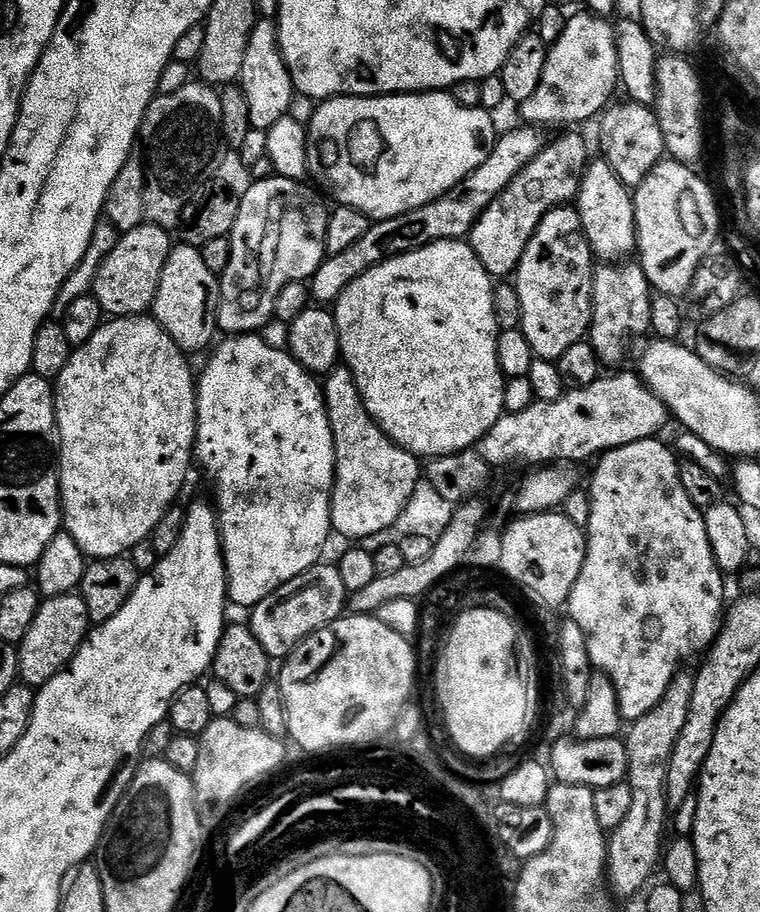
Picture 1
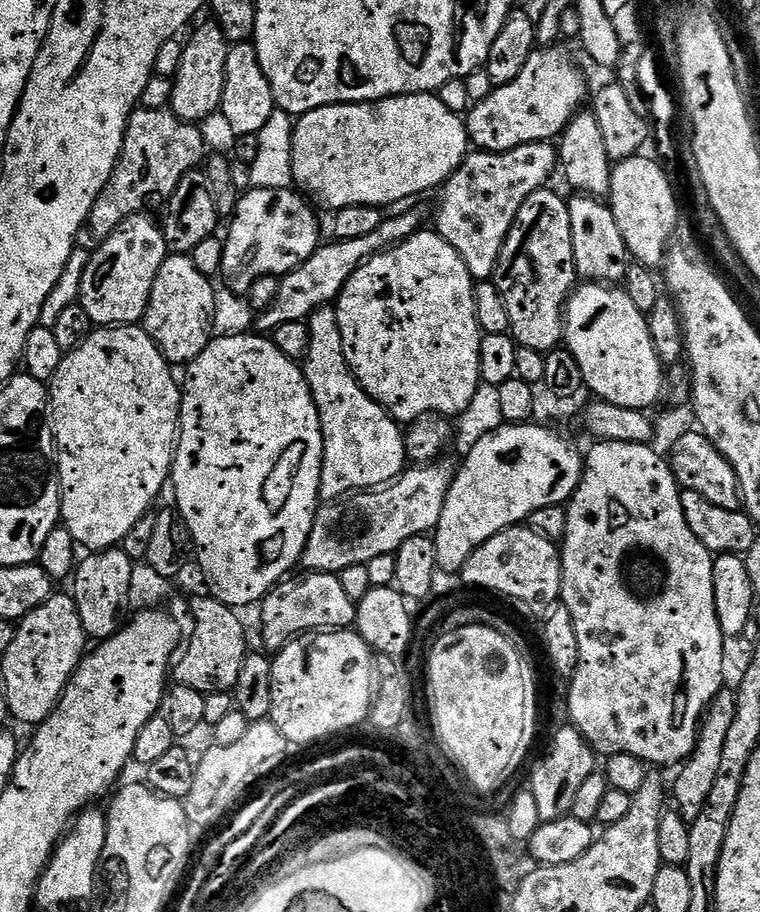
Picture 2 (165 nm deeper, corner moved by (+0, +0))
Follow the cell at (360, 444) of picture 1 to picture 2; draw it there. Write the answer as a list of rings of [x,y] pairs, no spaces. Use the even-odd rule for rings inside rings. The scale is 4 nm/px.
[[[328,306],[319,308],[307,325],[312,338],[308,355],[302,361],[302,371],[324,431],[325,473],[331,476],[332,472],[342,487],[356,488],[352,490],[375,490],[399,480],[410,460],[405,433],[392,415],[356,381],[344,353],[344,339],[335,311]]]

